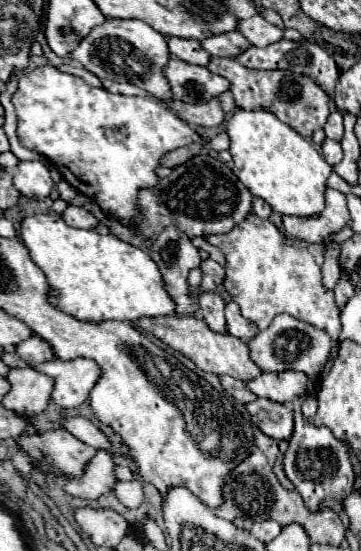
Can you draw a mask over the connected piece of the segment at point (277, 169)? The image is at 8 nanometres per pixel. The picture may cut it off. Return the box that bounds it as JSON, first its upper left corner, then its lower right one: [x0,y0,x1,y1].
[226,109,332,217]

